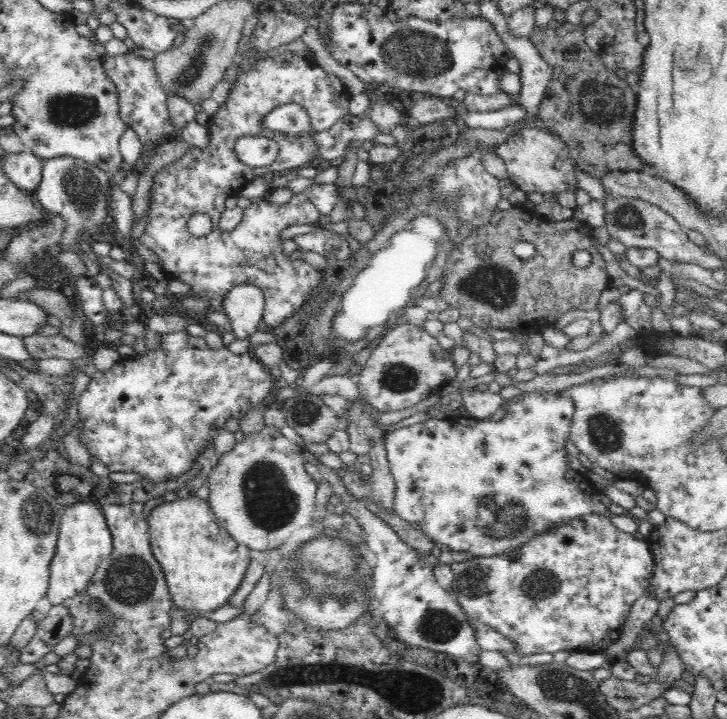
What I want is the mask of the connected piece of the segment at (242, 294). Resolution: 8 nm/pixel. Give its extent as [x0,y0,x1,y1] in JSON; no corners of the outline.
[223,283,264,339]

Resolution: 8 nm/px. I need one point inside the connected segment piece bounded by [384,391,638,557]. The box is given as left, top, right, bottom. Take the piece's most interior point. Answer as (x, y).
(485, 488)

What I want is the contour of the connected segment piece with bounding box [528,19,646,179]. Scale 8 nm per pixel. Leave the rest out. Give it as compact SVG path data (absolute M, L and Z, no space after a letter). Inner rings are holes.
M552 19L546 28L534 26L528 39L554 68L537 118L547 130L555 132L569 146L577 168L596 179L602 179L612 170L644 170L646 163L634 153L632 147L632 124L636 112L634 88L615 75L600 56L586 46L584 27ZM578 42L580 52L572 52Z

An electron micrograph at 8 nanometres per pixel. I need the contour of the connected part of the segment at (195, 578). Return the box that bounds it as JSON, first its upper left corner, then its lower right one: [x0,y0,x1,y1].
[147,496,251,613]

